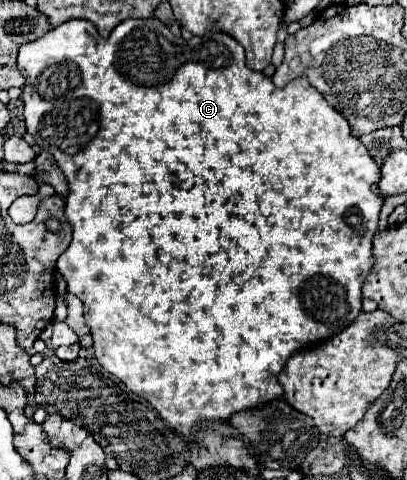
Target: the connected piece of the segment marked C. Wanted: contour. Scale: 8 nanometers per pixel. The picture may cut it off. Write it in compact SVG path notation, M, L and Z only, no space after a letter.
M148 18L148 20L124 20L122 24L118 24L112 34L104 40L100 38L98 30L94 26L90 26L90 22L84 20L70 20L64 22L62 26L46 32L42 38L34 40L34 42L26 42L20 46L18 52L18 70L22 72L22 76L26 78L26 86L22 90L22 100L24 100L24 118L26 118L26 130L28 134L34 136L36 144L42 150L48 150L60 170L66 174L70 192L66 196L66 218L74 228L74 236L72 242L68 246L68 250L58 258L58 272L64 276L66 284L68 284L68 292L78 296L84 304L84 318L92 330L92 338L94 338L94 356L96 360L102 364L104 370L108 370L110 374L114 374L118 380L124 382L124 386L134 392L136 396L144 398L152 406L152 409L167 424L172 425L170 429L179 433L194 434L202 422L228 422L232 414L242 412L242 410L252 410L254 406L264 406L266 402L272 402L274 398L282 396L282 386L278 384L278 374L282 372L282 368L286 366L286 360L296 354L302 352L306 348L318 346L320 342L332 338L334 334L340 334L340 330L344 330L346 326L350 326L358 314L362 312L362 294L360 288L366 280L366 276L370 274L372 266L374 266L374 252L372 252L372 238L378 230L378 216L380 216L380 208L384 202L384 196L372 192L372 186L380 182L380 166L374 162L374 158L366 152L364 144L360 142L360 138L350 134L350 126L346 122L346 118L342 118L342 114L338 114L324 98L322 94L310 86L306 76L300 76L296 80L292 80L290 84L286 84L284 88L276 88L272 84L272 80L262 74L262 72L254 72L244 64L244 48L234 42L232 36L226 36L222 32L210 32L206 36L194 36L190 40L184 38L176 38L172 36L172 32L168 30L168 26L164 26L158 18Z

